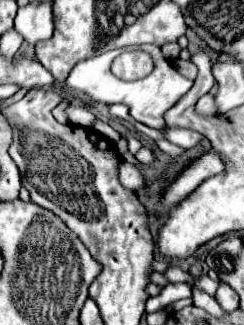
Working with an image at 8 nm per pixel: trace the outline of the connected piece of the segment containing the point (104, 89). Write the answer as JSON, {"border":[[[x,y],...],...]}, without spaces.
{"border":[[[144,45],[144,49],[154,59],[154,71],[148,77],[144,77],[144,79],[138,79],[138,81],[122,81],[122,79],[114,77],[110,73],[110,63],[112,63],[114,57],[120,55],[120,51],[124,51],[124,49],[114,49],[114,51],[106,51],[102,55],[96,55],[92,59],[80,61],[70,71],[70,75],[66,79],[66,85],[70,89],[76,89],[76,91],[86,93],[90,99],[94,99],[98,103],[108,103],[108,105],[122,103],[122,105],[126,105],[130,109],[130,115],[136,121],[140,121],[140,123],[144,123],[148,127],[154,127],[154,129],[162,129],[162,127],[166,127],[164,113],[170,107],[174,107],[174,103],[178,103],[178,99],[192,87],[192,81],[186,79],[184,75],[180,75],[174,69],[174,65],[164,59],[160,47],[156,47],[156,45]]]}

